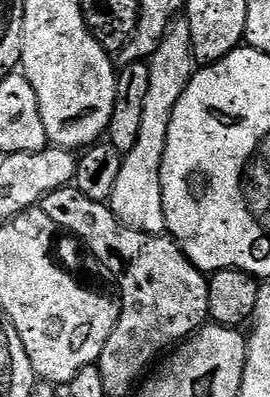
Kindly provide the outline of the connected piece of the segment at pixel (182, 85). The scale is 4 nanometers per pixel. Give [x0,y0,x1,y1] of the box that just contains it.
[110,18,194,236]

